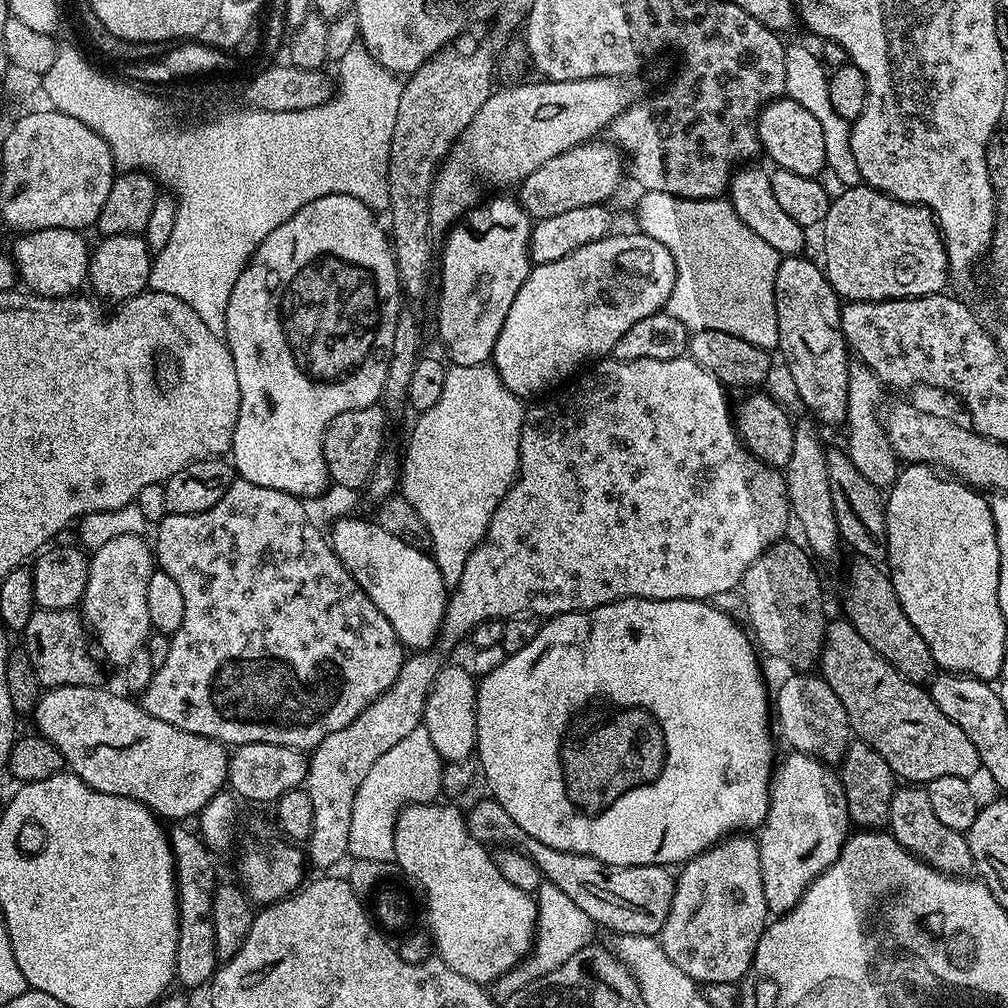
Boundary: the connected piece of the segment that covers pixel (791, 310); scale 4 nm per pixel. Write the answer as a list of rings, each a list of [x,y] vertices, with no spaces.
[[[804,254],[786,256],[778,266],[774,282],[778,353],[788,367],[797,398],[808,407],[807,415],[821,425],[843,425],[848,418],[850,349],[840,325],[842,300],[830,286],[823,267],[806,257]]]

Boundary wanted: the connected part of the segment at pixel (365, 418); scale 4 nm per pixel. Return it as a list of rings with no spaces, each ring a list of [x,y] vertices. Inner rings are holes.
[[[379,403],[362,406],[358,410],[346,410],[330,422],[324,435],[324,465],[329,481],[340,488],[363,489],[376,471],[384,448],[384,416],[386,412]]]

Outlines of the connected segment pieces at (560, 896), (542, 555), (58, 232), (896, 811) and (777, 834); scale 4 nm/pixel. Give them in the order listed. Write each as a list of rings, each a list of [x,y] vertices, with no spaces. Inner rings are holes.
[[[547,882],[541,883],[534,893],[534,899],[536,901],[536,939],[531,953],[519,964],[515,964],[509,972],[499,976],[495,984],[491,985],[490,995],[493,1001],[503,1002],[506,998],[510,998],[510,994],[526,988],[530,981],[550,974],[550,970],[558,970],[562,962],[574,958],[578,950],[593,943],[595,936],[592,935],[598,932],[597,925],[593,924],[590,914],[585,914],[563,890],[558,890],[558,886]]]
[[[687,355],[673,360],[604,358],[589,368],[592,368],[589,372],[581,371],[561,396],[525,411],[520,435],[519,473],[502,502],[498,502],[484,541],[470,554],[470,558],[466,558],[458,586],[451,589],[438,637],[439,643],[444,643],[446,647],[454,647],[463,636],[465,639],[472,628],[478,626],[478,622],[505,621],[510,616],[531,614],[551,618],[567,612],[585,612],[615,600],[630,598],[711,601],[716,598],[712,596],[724,596],[732,591],[735,593],[740,587],[740,579],[746,570],[750,570],[750,566],[754,566],[757,558],[767,548],[785,539],[788,520],[790,524],[790,509],[784,472],[763,464],[741,442],[734,423],[733,409],[728,409],[729,393],[725,385],[714,378],[714,374],[710,374],[710,370],[702,370],[702,366],[698,366],[698,362]]]
[[[48,227],[46,230],[25,232],[19,235],[12,249],[21,283],[32,292],[46,297],[75,295],[87,283],[88,264],[91,256],[81,231]]]
[[[897,787],[890,802],[890,814],[886,828],[907,852],[948,876],[967,877],[973,871],[967,835],[958,830],[950,830],[950,826],[945,826],[936,817],[933,807],[930,806],[927,787]]]
[[[793,751],[791,755],[775,765],[766,801],[766,818],[758,829],[762,890],[772,914],[786,913],[800,901],[812,881],[817,880],[840,857],[842,846],[850,835],[846,794],[839,775],[823,760],[815,760],[805,752]]]

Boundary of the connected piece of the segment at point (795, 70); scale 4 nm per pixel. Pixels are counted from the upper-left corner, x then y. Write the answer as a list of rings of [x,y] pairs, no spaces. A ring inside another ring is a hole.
[[[796,44],[785,47],[786,54],[786,96],[787,99],[798,102],[802,110],[810,110],[814,119],[822,125],[822,135],[826,142],[826,166],[846,186],[855,186],[861,183],[858,162],[854,162],[854,154],[850,150],[850,138],[852,137],[852,125],[841,118],[830,106],[830,90],[828,89],[828,72],[820,62],[820,57],[802,45]]]

